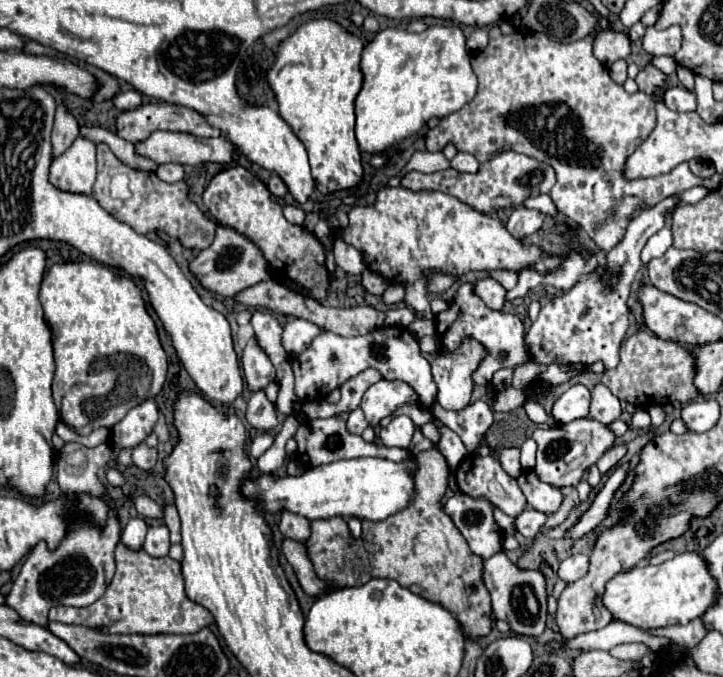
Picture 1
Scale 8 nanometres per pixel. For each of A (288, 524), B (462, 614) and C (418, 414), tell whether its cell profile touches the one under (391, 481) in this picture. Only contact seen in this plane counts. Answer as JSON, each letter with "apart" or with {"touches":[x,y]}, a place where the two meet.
{"A":{"touches":[295,513]},"B":{"touches":[404,507]},"C":"apart"}

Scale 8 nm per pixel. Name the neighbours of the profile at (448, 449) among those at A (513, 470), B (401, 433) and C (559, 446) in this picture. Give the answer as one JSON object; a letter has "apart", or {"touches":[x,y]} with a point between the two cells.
{"A":"apart","B":"apart","C":"apart"}

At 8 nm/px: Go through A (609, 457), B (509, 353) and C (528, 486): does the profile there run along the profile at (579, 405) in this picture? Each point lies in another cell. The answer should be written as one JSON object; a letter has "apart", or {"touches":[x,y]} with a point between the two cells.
{"A":"apart","B":"apart","C":"apart"}

